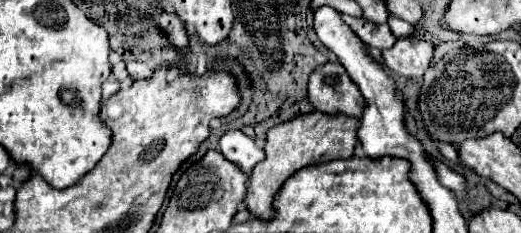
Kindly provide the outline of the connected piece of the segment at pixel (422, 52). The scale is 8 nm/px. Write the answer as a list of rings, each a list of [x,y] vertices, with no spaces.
[[[401,37],[391,49],[381,51],[385,65],[403,77],[421,77],[433,57],[433,43],[419,37]]]

